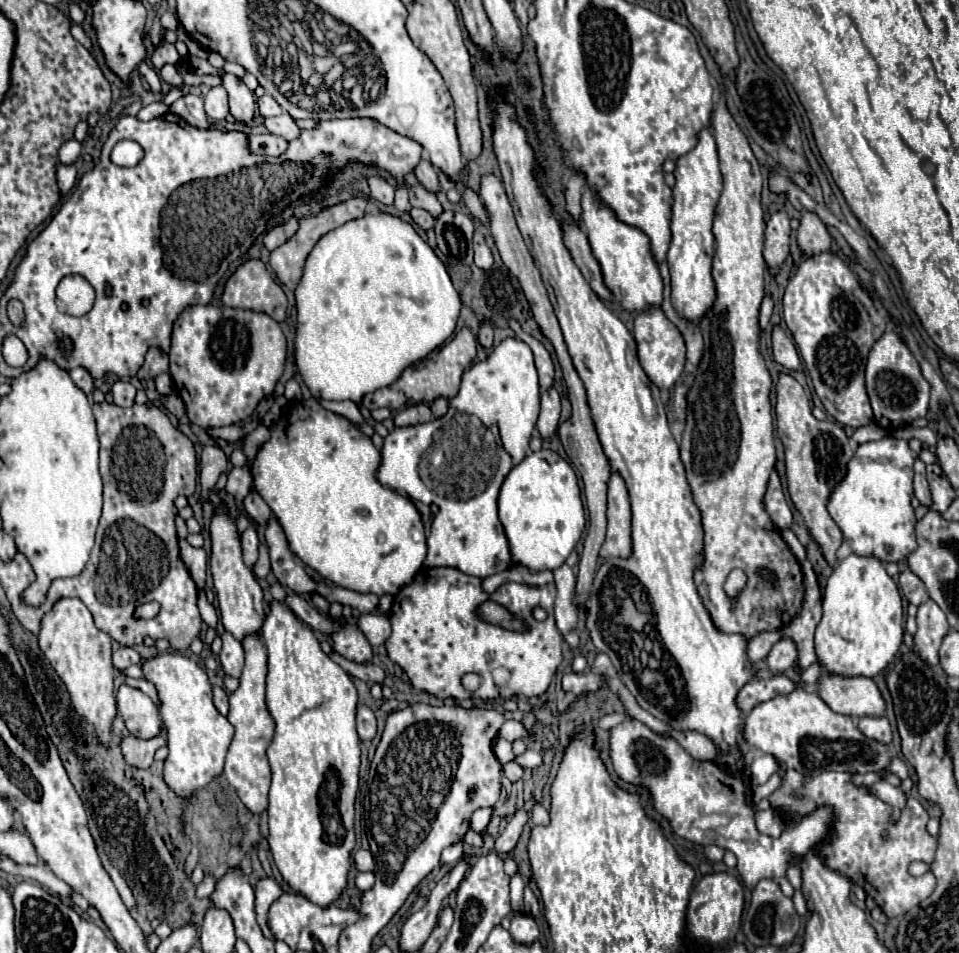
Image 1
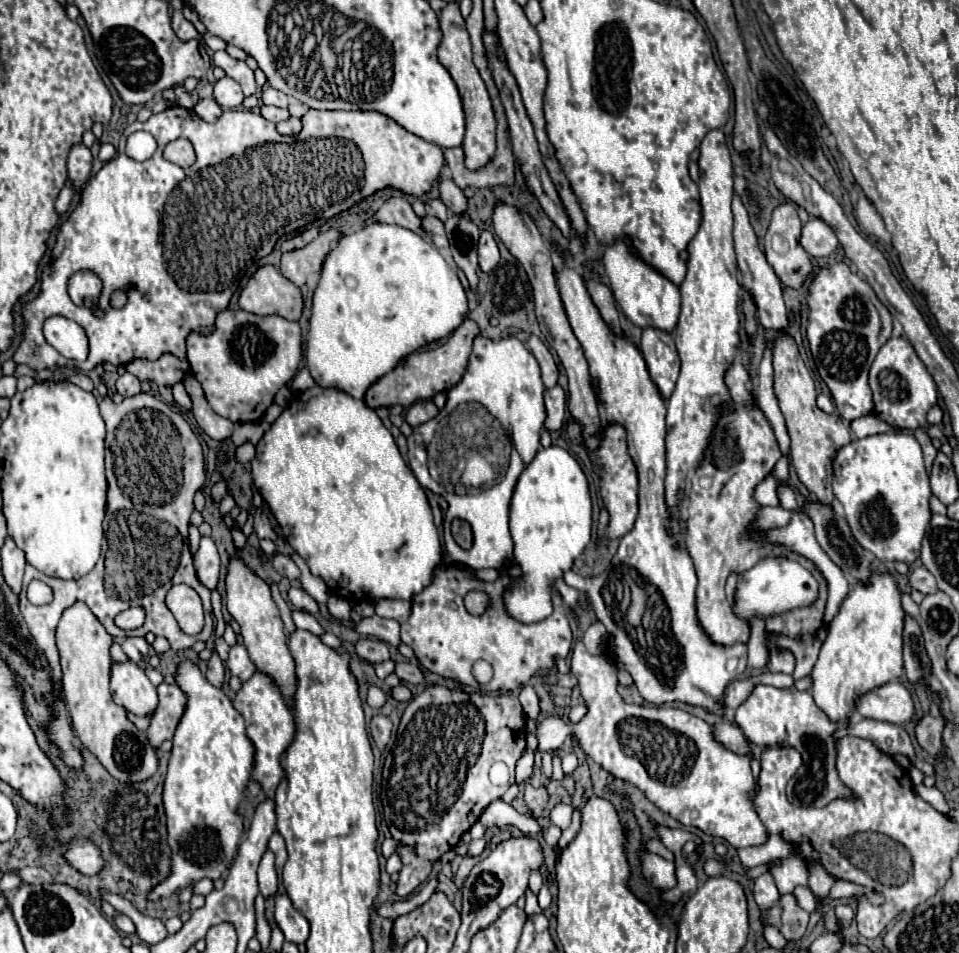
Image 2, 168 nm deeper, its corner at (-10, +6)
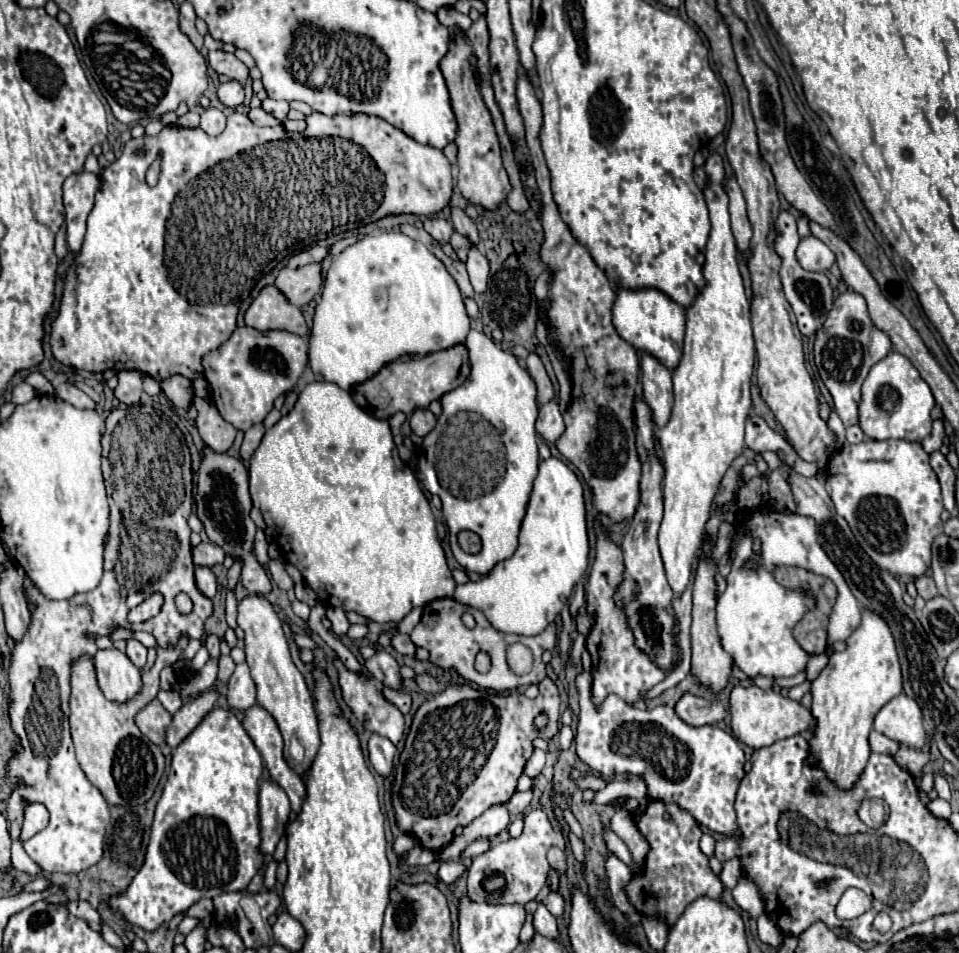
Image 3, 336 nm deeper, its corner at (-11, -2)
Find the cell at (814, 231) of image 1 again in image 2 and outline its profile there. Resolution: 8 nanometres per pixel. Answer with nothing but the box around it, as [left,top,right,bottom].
[799,218,839,258]

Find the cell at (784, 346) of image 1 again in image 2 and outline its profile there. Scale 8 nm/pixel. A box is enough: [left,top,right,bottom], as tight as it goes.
[733,194,787,330]

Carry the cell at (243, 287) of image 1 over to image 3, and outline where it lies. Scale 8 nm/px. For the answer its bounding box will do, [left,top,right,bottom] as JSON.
[244,284,306,336]

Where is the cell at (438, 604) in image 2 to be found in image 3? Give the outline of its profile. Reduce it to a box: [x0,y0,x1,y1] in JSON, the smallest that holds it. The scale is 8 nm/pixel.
[410,598,558,692]

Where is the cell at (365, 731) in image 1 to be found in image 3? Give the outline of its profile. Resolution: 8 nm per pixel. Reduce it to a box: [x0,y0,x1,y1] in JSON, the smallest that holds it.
[368,734,396,776]

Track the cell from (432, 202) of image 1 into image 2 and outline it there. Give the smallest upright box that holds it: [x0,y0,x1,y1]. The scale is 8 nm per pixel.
[425,198,447,222]

